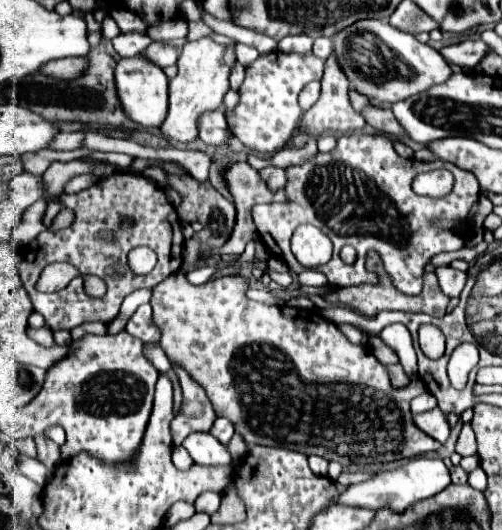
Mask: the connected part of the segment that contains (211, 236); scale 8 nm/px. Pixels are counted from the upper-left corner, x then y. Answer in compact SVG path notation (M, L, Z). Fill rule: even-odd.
M167 173L167 189L173 189L181 195L181 203L177 205L177 213L183 221L201 221L203 231L195 233L193 239L185 241L183 245L183 261L193 263L199 259L201 253L209 253L213 247L223 247L223 243L231 235L231 227L235 225L235 207L231 201L227 201L213 185L211 181L197 181L189 173L185 175L171 175Z

